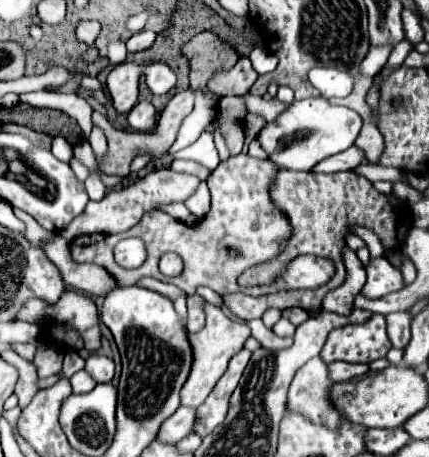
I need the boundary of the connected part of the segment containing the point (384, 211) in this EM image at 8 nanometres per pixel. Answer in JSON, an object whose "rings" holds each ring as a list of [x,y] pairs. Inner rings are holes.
{"rings":[[[278,170],[278,174],[272,178],[272,184],[270,184],[270,200],[276,204],[278,210],[282,210],[288,216],[288,222],[292,226],[292,236],[288,238],[286,248],[274,260],[254,266],[241,274],[238,280],[239,284],[244,287],[266,284],[282,270],[282,266],[288,260],[292,260],[300,254],[324,256],[324,258],[332,260],[336,266],[336,274],[316,290],[284,290],[278,294],[266,294],[266,296],[248,296],[248,294],[236,292],[236,294],[222,296],[228,310],[242,320],[262,318],[264,310],[270,306],[276,306],[280,310],[300,306],[308,312],[318,312],[322,308],[324,294],[344,282],[344,264],[342,264],[340,252],[344,248],[344,236],[348,234],[348,228],[352,222],[374,230],[382,238],[386,248],[402,246],[406,234],[410,232],[408,206],[392,194],[388,194],[388,196],[378,194],[366,178],[354,174],[352,170],[338,172],[338,174]],[[280,298],[290,298],[290,300],[280,300]]]}

